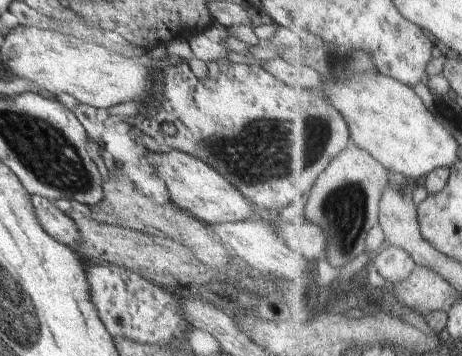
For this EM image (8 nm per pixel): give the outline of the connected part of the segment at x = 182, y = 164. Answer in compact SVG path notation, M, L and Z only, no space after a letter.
M164 148L149 155L154 171L166 184L171 202L205 225L232 223L250 219L252 207L233 184L206 162L181 152Z

